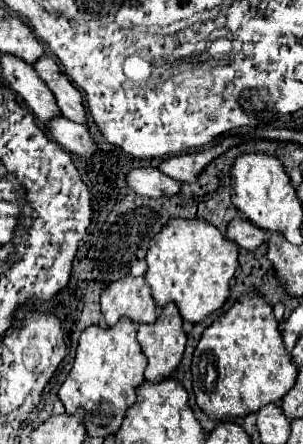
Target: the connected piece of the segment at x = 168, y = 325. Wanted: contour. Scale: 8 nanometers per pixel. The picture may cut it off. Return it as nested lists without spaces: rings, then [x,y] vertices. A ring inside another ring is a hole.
[[[167,303],[159,311],[159,317],[153,325],[139,325],[137,341],[149,359],[145,379],[159,381],[163,377],[169,377],[177,369],[187,341],[177,305]]]

